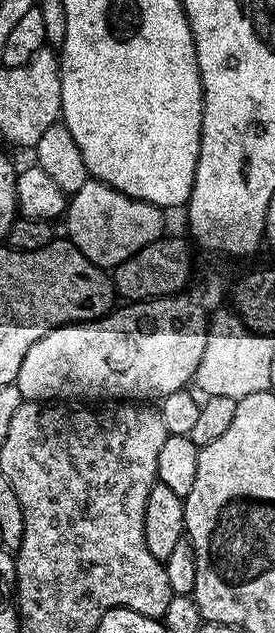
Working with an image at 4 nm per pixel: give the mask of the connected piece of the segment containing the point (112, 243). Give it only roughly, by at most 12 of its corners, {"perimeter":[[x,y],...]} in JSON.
{"perimeter":[[89,179],[68,240],[116,267],[166,232],[162,210]]}

